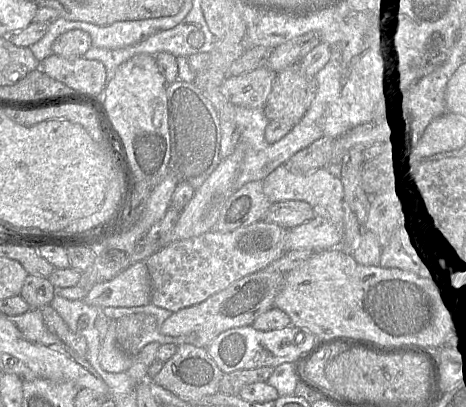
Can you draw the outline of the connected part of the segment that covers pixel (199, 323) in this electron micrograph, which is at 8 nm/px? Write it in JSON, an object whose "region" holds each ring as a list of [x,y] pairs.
{"region":[[[271,266],[233,282],[226,289],[211,295],[205,301],[182,308],[169,316],[160,331],[168,336],[196,335],[198,346],[206,348],[220,333],[234,328],[252,325],[258,316],[274,307],[274,299],[283,287],[285,274]]]}

